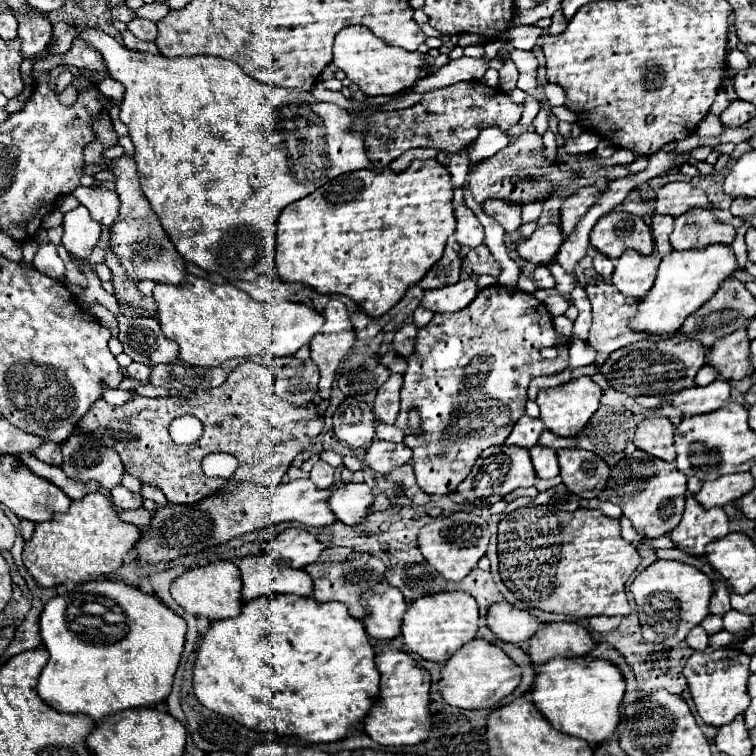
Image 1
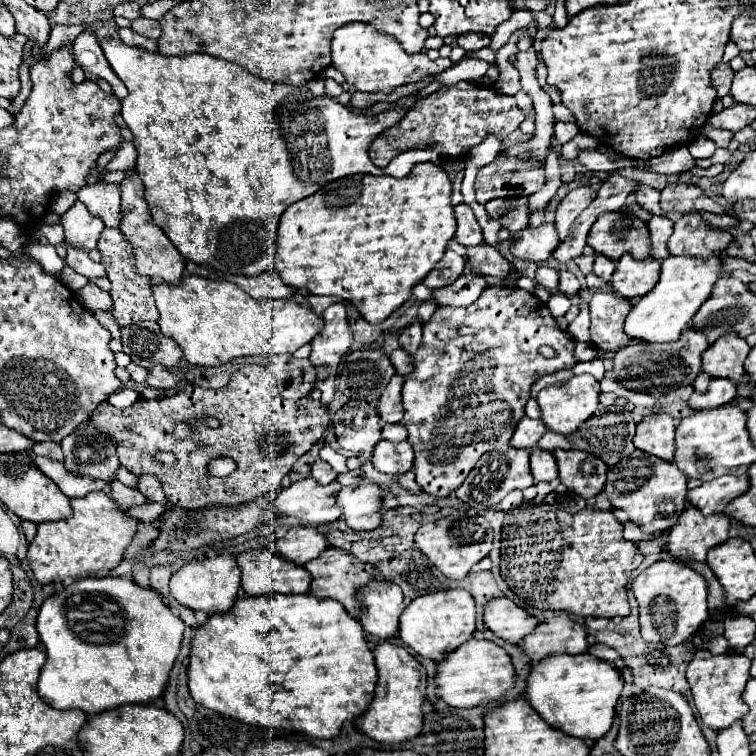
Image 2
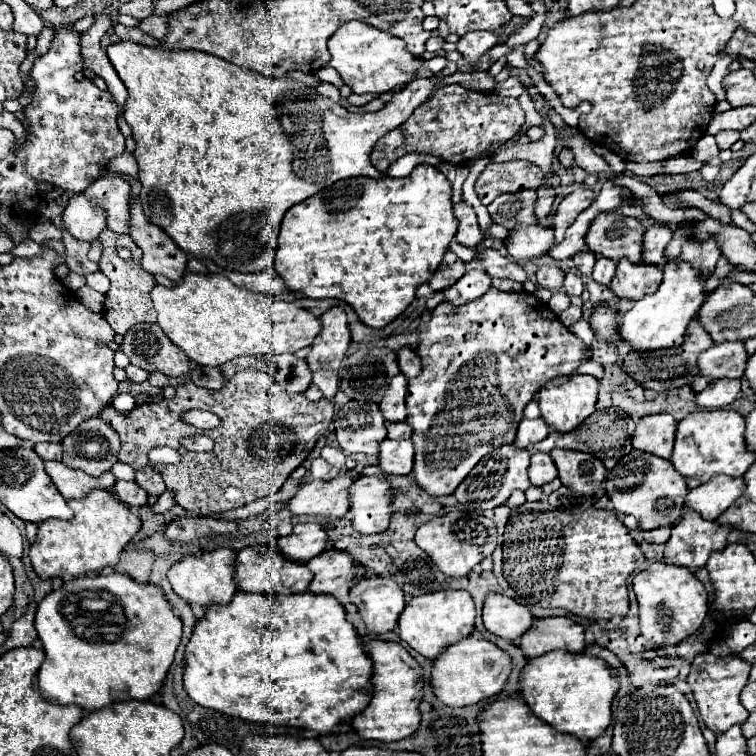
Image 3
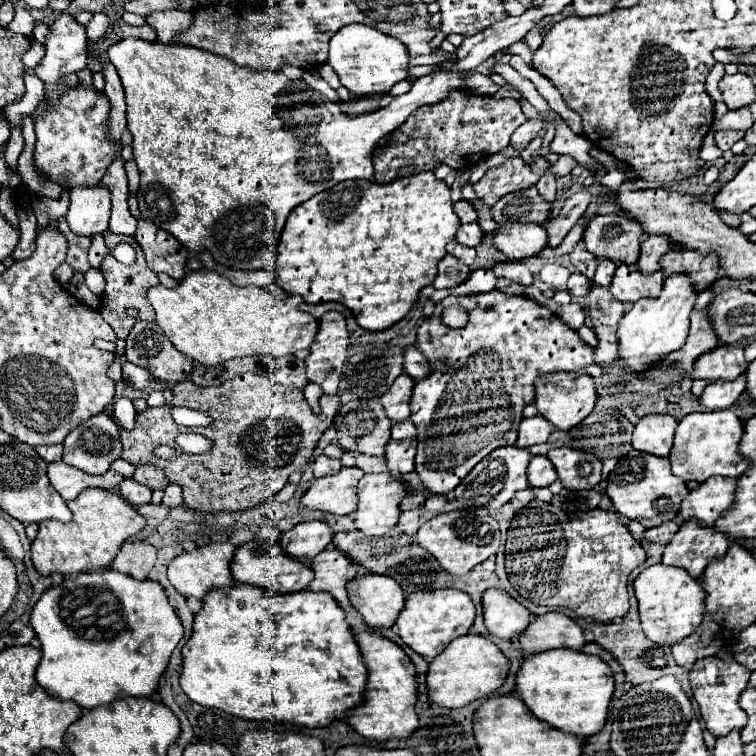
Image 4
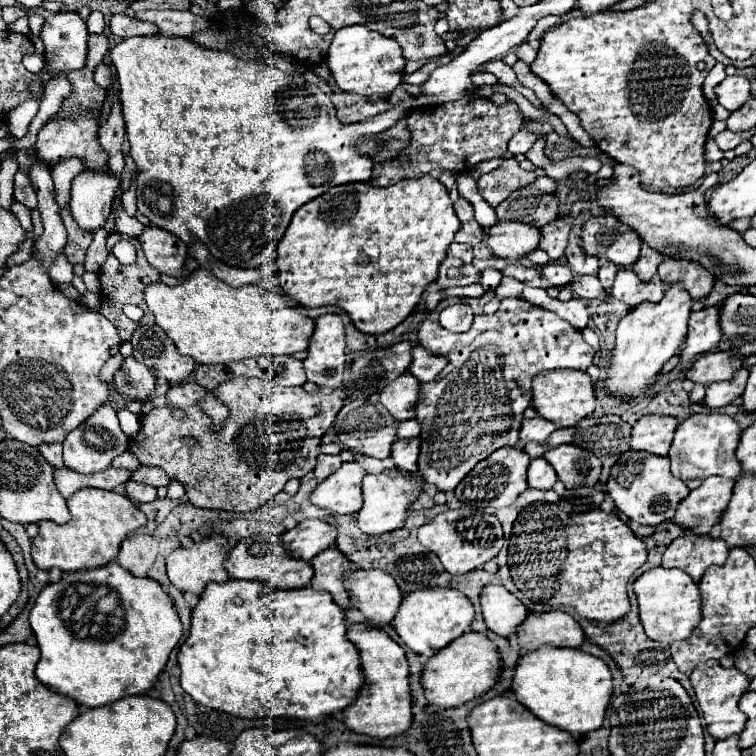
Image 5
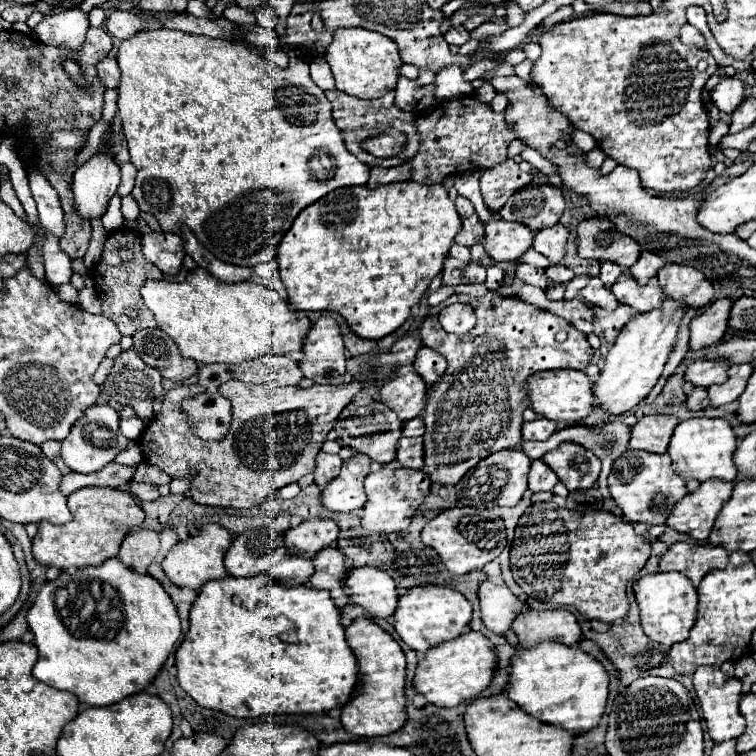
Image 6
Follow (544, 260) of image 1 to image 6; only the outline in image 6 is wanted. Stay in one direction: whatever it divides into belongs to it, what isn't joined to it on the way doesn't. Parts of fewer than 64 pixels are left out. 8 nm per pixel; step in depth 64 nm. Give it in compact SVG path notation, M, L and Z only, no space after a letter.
M492 218L486 224L484 250L494 262L514 262L528 248L532 248L534 232L520 222L506 222L502 218Z

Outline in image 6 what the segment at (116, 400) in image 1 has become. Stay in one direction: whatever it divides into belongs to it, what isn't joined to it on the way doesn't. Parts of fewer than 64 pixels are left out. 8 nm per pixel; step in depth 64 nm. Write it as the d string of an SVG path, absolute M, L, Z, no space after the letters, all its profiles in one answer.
M130 418L130 420L120 420L120 432L128 438L128 440L136 440L144 430L144 424L138 418Z

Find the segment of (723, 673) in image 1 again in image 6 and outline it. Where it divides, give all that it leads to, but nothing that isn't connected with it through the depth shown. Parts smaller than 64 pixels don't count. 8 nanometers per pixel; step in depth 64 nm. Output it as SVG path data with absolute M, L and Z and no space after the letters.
M700 666L694 674L694 690L700 700L700 708L704 712L704 720L714 742L724 742L730 738L738 738L746 730L746 720L738 712L738 702L742 698L742 684L736 678L726 678L720 670L712 666Z

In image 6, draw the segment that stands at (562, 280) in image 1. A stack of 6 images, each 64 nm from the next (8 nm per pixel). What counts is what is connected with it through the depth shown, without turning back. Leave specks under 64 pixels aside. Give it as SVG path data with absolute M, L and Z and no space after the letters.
M590 278L588 286L580 294L592 306L600 306L600 308L606 308L606 310L618 308L618 300L614 298L614 294L608 288L604 288L604 284L600 282L600 278Z

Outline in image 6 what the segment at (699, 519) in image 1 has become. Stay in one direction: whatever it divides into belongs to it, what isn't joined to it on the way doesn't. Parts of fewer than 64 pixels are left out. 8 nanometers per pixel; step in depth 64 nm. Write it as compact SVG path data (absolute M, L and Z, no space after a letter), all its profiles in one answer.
M676 542L670 550L660 558L660 572L680 572L684 574L696 588L700 580L712 572L722 570L728 564L728 552L722 546L700 546Z

